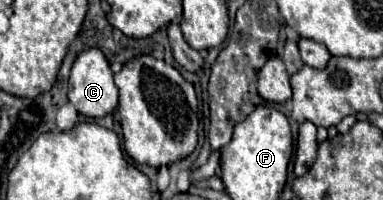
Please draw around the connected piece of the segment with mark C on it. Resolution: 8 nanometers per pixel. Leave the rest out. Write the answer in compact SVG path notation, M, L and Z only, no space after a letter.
M86 49L76 57L72 71L70 71L68 85L70 85L68 87L68 99L76 107L78 113L82 113L90 119L98 119L98 117L106 117L106 115L116 111L118 89L114 85L112 69L110 69L110 65L108 65L108 61L100 49Z

